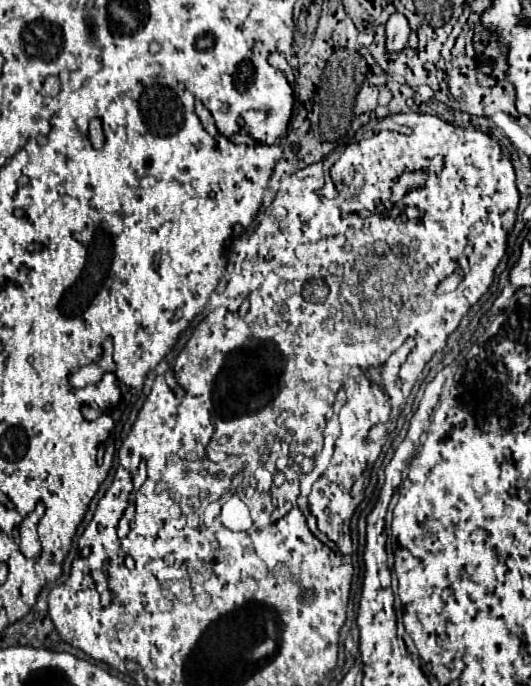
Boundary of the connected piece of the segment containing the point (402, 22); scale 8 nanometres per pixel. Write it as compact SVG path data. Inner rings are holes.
M394 12L386 22L386 48L390 52L400 52L410 36L408 18L402 12Z

